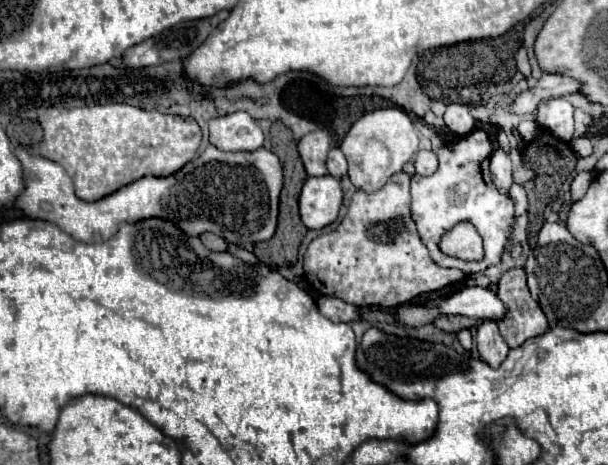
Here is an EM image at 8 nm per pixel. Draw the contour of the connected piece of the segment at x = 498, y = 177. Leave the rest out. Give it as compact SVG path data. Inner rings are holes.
M497 147L497 149L493 151L493 157L491 157L491 179L493 179L493 183L495 183L503 193L507 193L509 187L511 187L511 183L513 183L509 153L503 151L501 147Z

